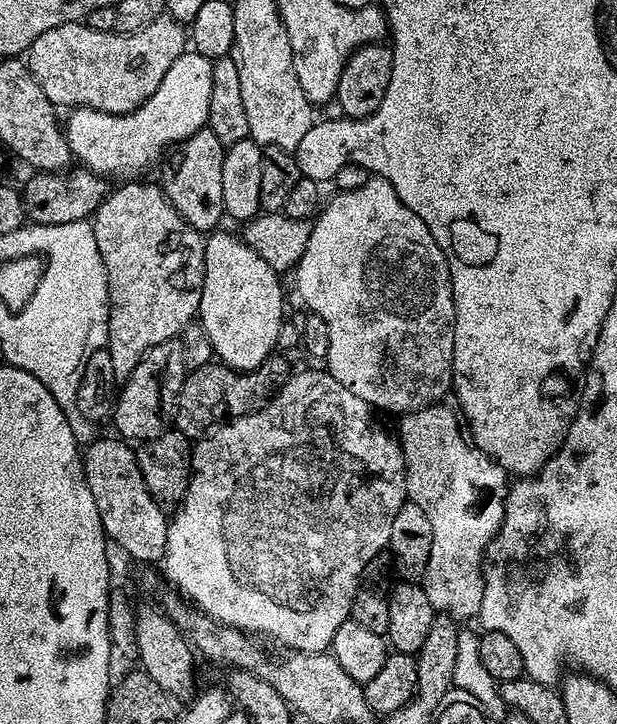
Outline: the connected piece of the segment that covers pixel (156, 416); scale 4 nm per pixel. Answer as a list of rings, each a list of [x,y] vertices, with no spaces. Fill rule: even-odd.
[[[179,338],[153,344],[119,389],[114,404],[114,421],[121,432],[117,433],[125,441],[143,442],[169,431],[180,409],[180,392],[184,389],[184,380],[189,371]]]

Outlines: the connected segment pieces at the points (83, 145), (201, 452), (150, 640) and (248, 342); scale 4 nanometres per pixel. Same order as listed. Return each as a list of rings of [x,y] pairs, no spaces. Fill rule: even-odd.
[[[185,50],[178,58],[174,58],[170,70],[166,70],[166,78],[158,85],[158,90],[150,94],[146,103],[140,104],[133,112],[124,112],[122,115],[99,112],[93,108],[73,108],[66,116],[66,135],[68,145],[73,157],[83,167],[96,173],[97,176],[113,178],[112,176],[124,176],[120,178],[136,178],[141,175],[143,168],[148,168],[160,156],[163,148],[171,149],[178,146],[183,140],[188,140],[196,133],[198,121],[196,121],[196,88],[206,90],[210,86],[212,77],[212,61],[207,60],[195,50]]]
[[[326,370],[320,372],[296,372],[289,375],[279,392],[268,405],[249,416],[225,423],[211,434],[195,441],[192,450],[192,478],[187,494],[171,513],[168,521],[166,554],[162,561],[164,576],[181,597],[187,598],[195,607],[213,620],[238,628],[249,634],[269,632],[280,644],[292,652],[328,652],[339,626],[352,615],[352,600],[361,587],[360,575],[369,571],[376,555],[388,548],[390,530],[394,526],[394,514],[408,500],[408,478],[404,449],[399,439],[376,424],[377,413],[371,404],[362,402],[358,394],[350,394]]]
[[[141,603],[136,610],[139,667],[147,672],[150,678],[154,678],[154,682],[158,682],[158,686],[162,686],[162,690],[166,690],[169,696],[180,702],[191,701],[197,691],[196,668],[192,665],[194,649],[184,633],[176,627],[176,623],[153,604]]]
[[[213,231],[204,241],[204,281],[202,282],[202,298],[200,299],[198,322],[204,327],[206,334],[210,334],[210,342],[214,342],[214,350],[216,351],[215,359],[219,363],[228,364],[232,368],[237,368],[239,372],[252,372],[254,369],[260,368],[262,362],[277,351],[278,330],[286,322],[286,316],[284,316],[284,288],[280,285],[281,277],[277,272],[243,238],[239,235],[231,236],[228,232],[220,231]]]

